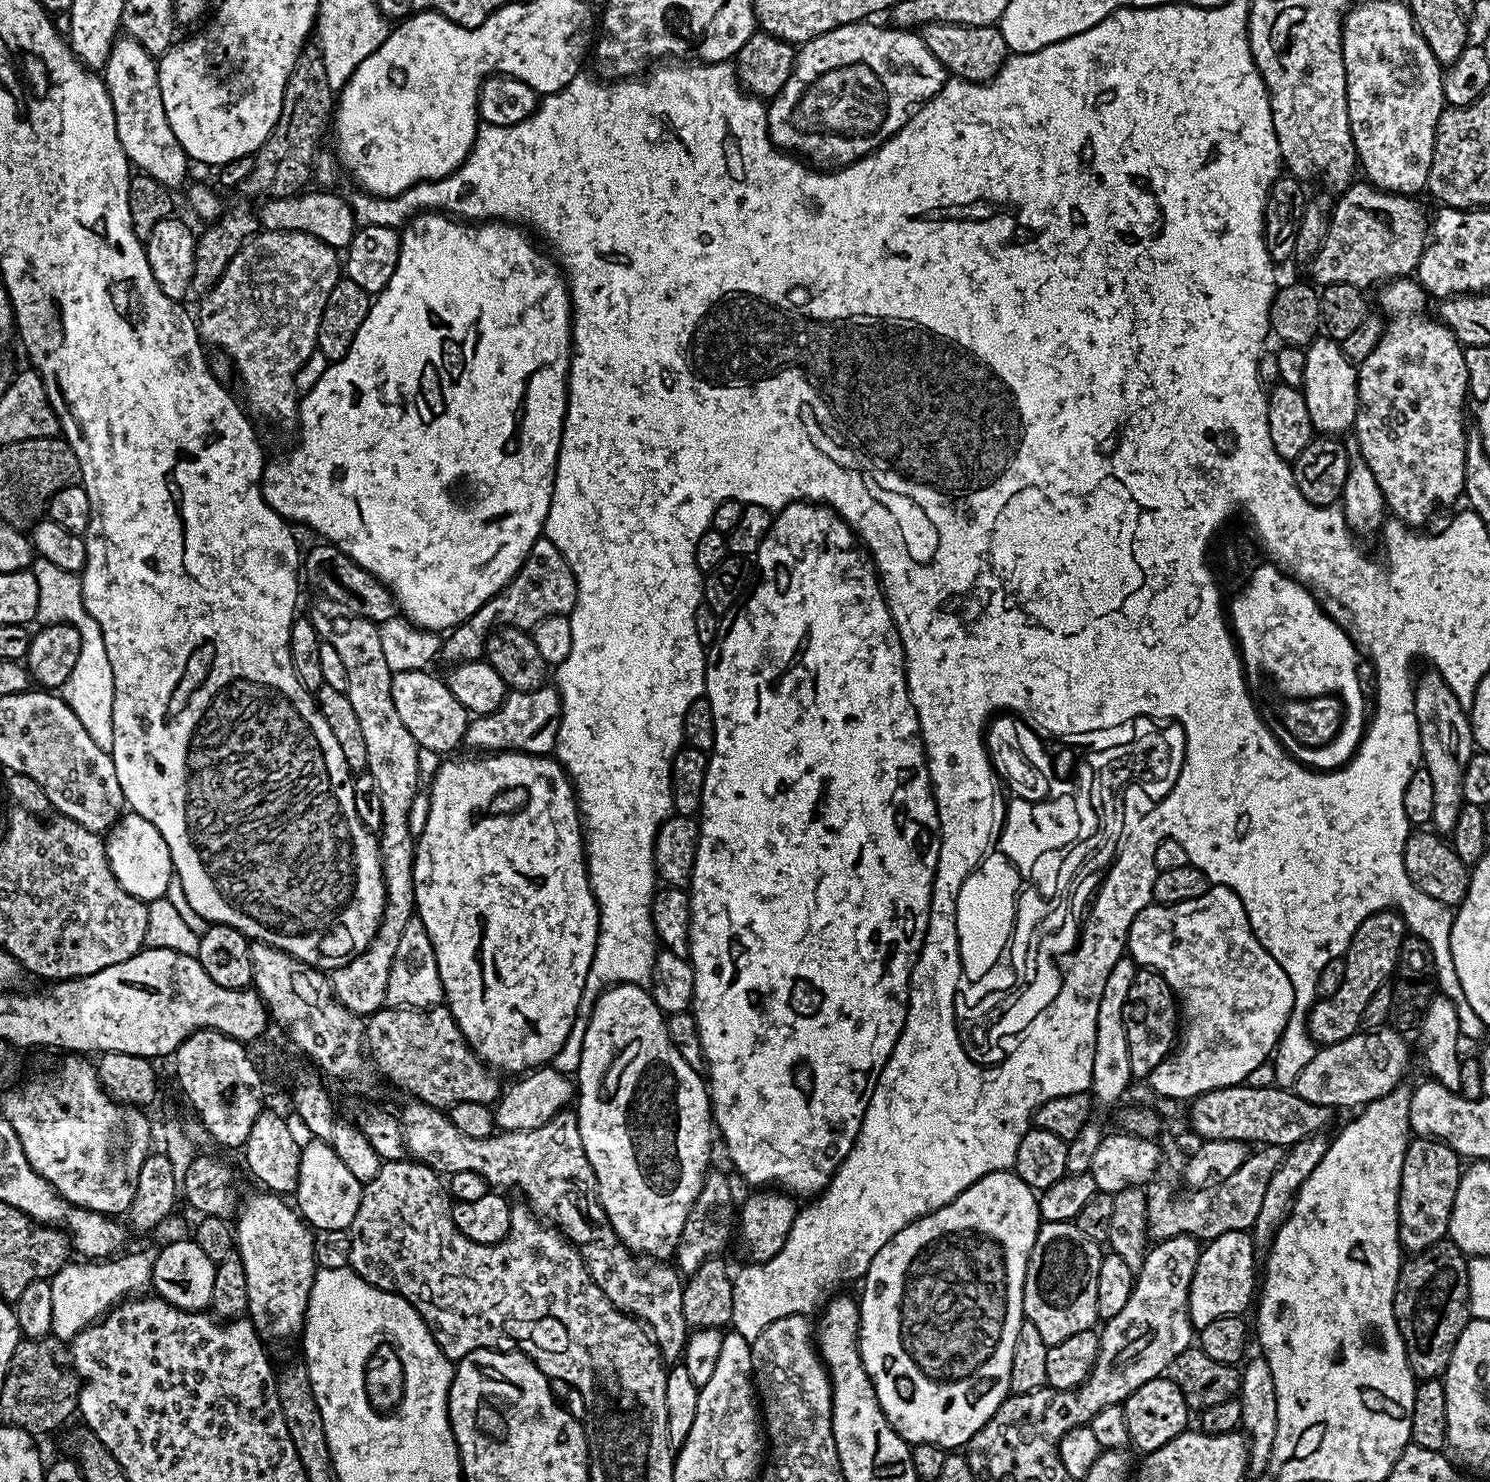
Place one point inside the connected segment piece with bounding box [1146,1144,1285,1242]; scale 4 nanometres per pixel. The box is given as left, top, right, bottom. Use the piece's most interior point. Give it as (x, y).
(1232, 1206)

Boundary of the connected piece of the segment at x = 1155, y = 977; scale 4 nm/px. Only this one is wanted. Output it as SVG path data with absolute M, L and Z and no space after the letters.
M1137 971L1134 986L1126 994L1124 1007L1126 1042L1130 1042L1130 1070L1133 1077L1146 1078L1173 1051L1178 1040L1178 1001L1160 972Z

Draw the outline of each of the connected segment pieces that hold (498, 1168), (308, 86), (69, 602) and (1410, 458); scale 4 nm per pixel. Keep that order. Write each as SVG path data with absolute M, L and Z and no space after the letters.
M419 1102L408 1103L412 1104L405 1106L404 1113L399 1113L398 1119L404 1129L404 1146L407 1155L413 1161L424 1164L439 1174L473 1172L483 1176L486 1183L496 1190L517 1188L528 1199L525 1200L527 1207L551 1227L559 1228L568 1242L578 1250L598 1290L602 1290L602 1294L610 1298L610 1302L617 1310L639 1320L651 1332L652 1340L658 1346L660 1355L665 1361L676 1362L683 1357L690 1329L686 1322L686 1314L682 1312L684 1284L681 1273L671 1263L641 1258L634 1254L614 1234L600 1205L600 1195L596 1193L594 1170L586 1158L586 1150L582 1146L582 1134L576 1124L576 1117L571 1111L560 1111L548 1124L529 1132L501 1131L486 1138L469 1138L467 1134L462 1134L462 1130L458 1130L458 1126L452 1124L451 1115L445 1114L441 1109Z
M305 47L301 52L282 98L282 114L274 130L254 153L254 170L250 170L246 188L261 192L261 197L294 196L305 187L303 185L314 176L314 165L318 159L316 147L324 134L324 123L329 123L334 112L334 91L326 80L326 69L320 49Z
M37 559L33 563L30 571L38 578L38 610L36 611L36 620L41 625L46 624L69 624L78 630L78 638L82 640L81 649L78 650L77 663L74 665L73 673L64 684L62 697L70 706L70 710L78 716L78 721L86 728L90 737L97 743L104 752L111 753L114 746L114 722L113 722L113 671L110 667L110 657L106 655L106 642L102 642L102 630L98 630L98 624L90 614L86 614L86 608L82 602L80 594L80 577L75 572L61 570L54 566L54 562L46 562Z
M1415 278L1389 280L1379 289L1380 308L1386 323L1384 333L1370 358L1358 365L1358 410L1354 439L1373 471L1384 495L1387 511L1405 526L1424 524L1439 508L1461 499L1466 462L1464 400L1469 399L1464 348L1456 336L1435 315L1428 316L1430 297Z

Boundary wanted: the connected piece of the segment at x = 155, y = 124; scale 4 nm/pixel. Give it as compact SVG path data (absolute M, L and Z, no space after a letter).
M121 35L112 44L110 58L106 58L102 69L102 79L114 106L118 142L122 142L129 165L162 182L168 189L176 190L188 176L190 161L178 138L174 138L174 130L170 130L170 122L166 118L166 106L162 106L157 57L142 50L134 38Z

